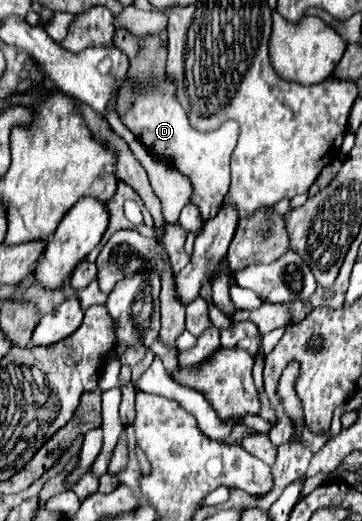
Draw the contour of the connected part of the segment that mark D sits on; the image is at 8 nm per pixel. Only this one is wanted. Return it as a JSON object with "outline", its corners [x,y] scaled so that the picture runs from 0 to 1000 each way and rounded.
{"outline":[[[453,155],[448,171],[381,179],[370,205],[348,221],[331,221],[331,228],[403,278],[414,294],[459,305],[530,347],[536,367],[525,386],[552,397],[564,424],[575,424],[608,405],[619,370],[630,367],[630,347],[635,347],[630,309],[635,309],[641,286],[652,282],[652,263],[657,263],[652,236],[613,236],[586,255],[541,251],[519,236],[519,225],[503,202],[486,194],[470,155]]]}

